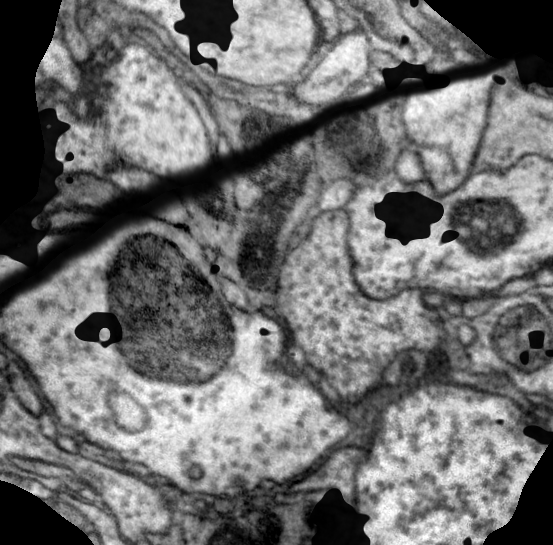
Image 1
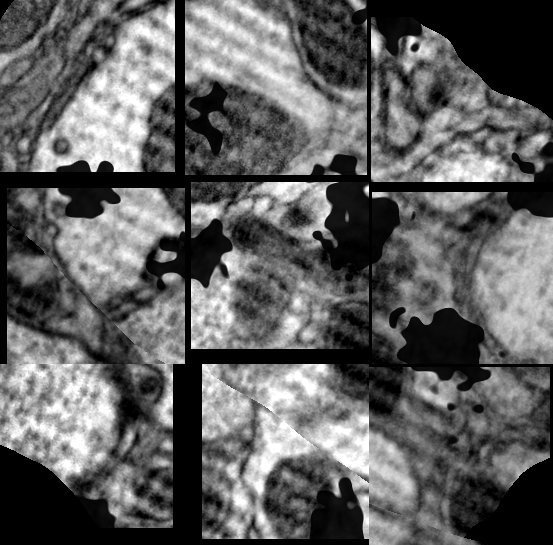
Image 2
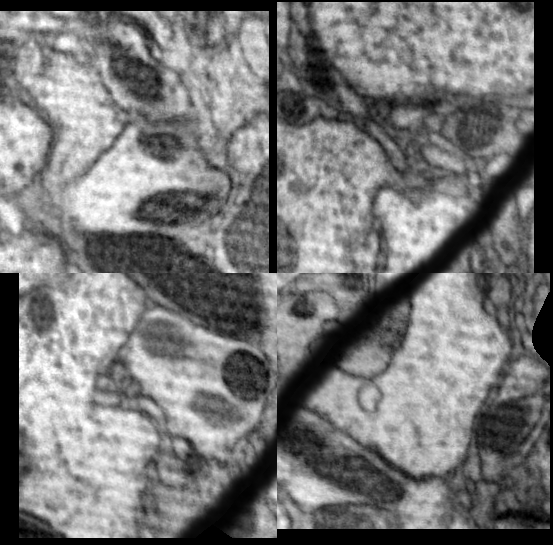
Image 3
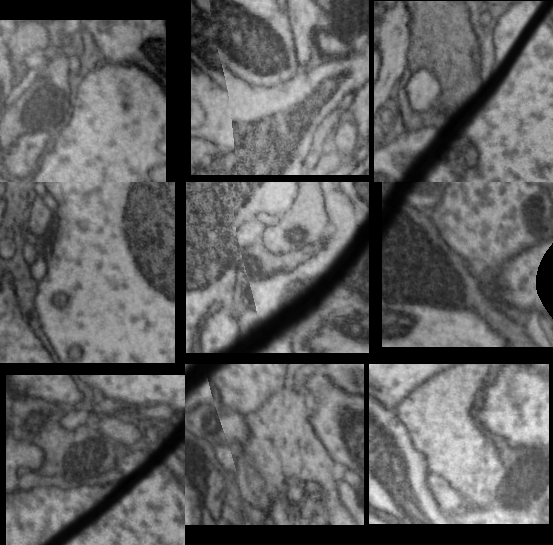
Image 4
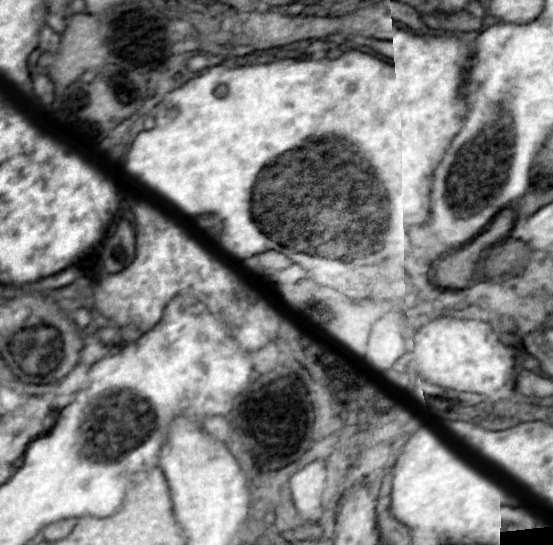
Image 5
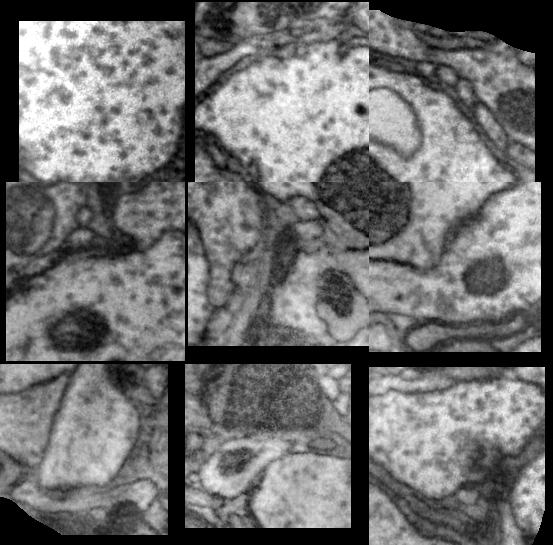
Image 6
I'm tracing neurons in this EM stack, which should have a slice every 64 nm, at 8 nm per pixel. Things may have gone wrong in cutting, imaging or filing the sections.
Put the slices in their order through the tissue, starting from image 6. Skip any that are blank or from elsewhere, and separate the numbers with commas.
6, 1, 5, 2, 4, 3

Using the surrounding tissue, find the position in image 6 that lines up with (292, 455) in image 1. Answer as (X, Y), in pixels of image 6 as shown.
(248, 85)

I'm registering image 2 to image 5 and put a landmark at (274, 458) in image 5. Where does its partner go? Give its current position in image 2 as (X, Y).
(385, 393)

